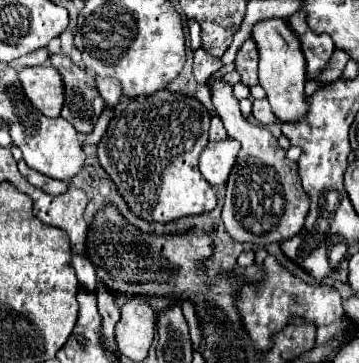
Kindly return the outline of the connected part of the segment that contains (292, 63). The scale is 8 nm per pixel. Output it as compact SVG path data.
M263 19L253 25L251 39L259 51L259 83L267 93L267 99L273 107L273 113L279 121L293 123L295 119L307 113L307 99L303 93L305 87L305 57L295 33L281 19Z

